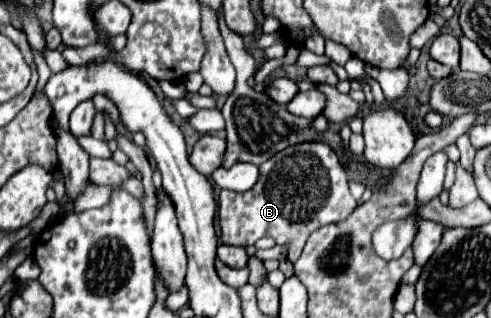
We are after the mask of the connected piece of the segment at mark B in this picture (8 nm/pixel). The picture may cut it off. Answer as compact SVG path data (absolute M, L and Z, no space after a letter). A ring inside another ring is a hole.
M325 142L297 144L287 150L277 152L275 156L271 156L267 162L261 164L259 180L251 190L247 190L247 192L221 190L219 200L217 200L221 242L245 246L245 244L249 244L249 240L255 240L255 236L271 236L271 238L275 238L277 244L289 244L289 260L295 262L311 232L315 232L317 228L321 228L325 224L345 220L353 212L355 206L357 206L357 200L349 194L345 170L343 170L337 154L333 152L333 148Z

